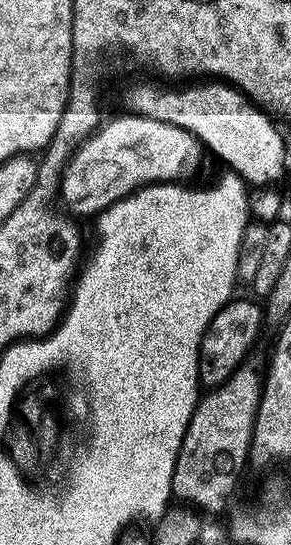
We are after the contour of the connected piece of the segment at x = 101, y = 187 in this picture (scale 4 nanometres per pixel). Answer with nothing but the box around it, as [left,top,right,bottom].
[59,113,203,217]

